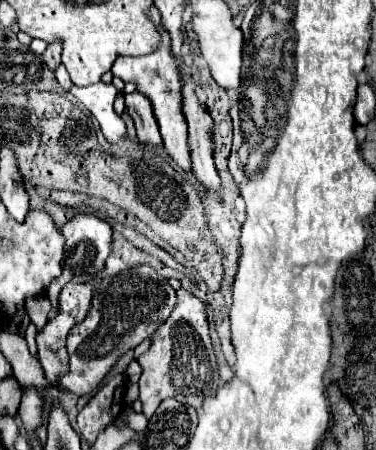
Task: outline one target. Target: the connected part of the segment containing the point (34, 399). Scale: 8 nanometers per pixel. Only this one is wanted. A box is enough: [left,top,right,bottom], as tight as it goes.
[19,390,41,434]

